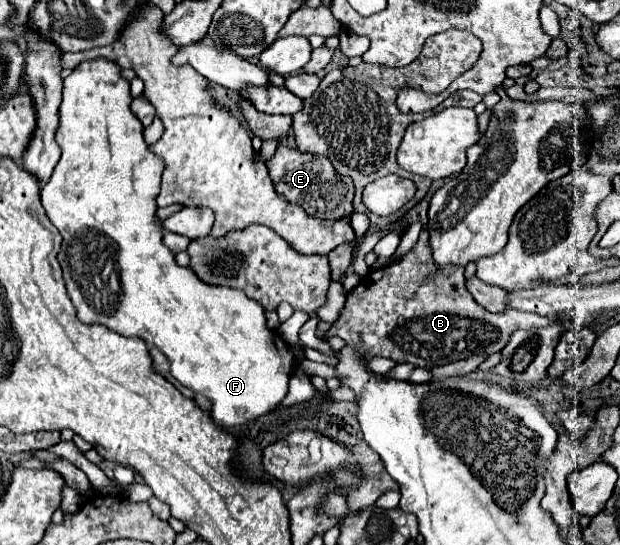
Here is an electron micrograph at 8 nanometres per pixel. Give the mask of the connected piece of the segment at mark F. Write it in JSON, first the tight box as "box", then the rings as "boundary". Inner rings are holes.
{"box":[42,57,294,427],"boundary":[[[96,57],[96,59],[90,59],[90,61],[82,61],[82,63],[80,63],[80,65],[76,65],[76,67],[74,67],[74,71],[72,71],[72,73],[70,73],[70,75],[68,75],[68,77],[66,77],[66,79],[64,79],[64,95],[62,95],[62,103],[60,103],[60,127],[58,127],[58,131],[56,131],[56,141],[58,141],[58,145],[60,145],[60,149],[62,149],[62,157],[60,157],[60,161],[58,161],[58,165],[56,165],[56,169],[54,169],[54,173],[52,173],[52,179],[50,179],[50,181],[48,181],[48,185],[46,185],[46,187],[44,187],[44,189],[42,189],[42,207],[44,207],[44,209],[46,209],[46,215],[48,215],[48,217],[50,217],[50,221],[52,221],[52,223],[54,223],[54,227],[56,227],[56,229],[58,229],[58,231],[60,231],[60,233],[62,233],[62,237],[64,237],[64,239],[66,239],[66,243],[70,243],[70,245],[68,245],[68,249],[66,249],[66,247],[62,247],[62,251],[60,251],[60,253],[58,253],[58,261],[60,261],[60,265],[62,265],[62,271],[64,271],[64,281],[66,281],[66,289],[68,289],[68,295],[70,295],[70,299],[72,299],[72,303],[74,303],[74,307],[76,307],[76,315],[78,315],[78,319],[80,319],[80,321],[82,321],[82,323],[100,323],[100,325],[104,325],[104,327],[108,327],[108,329],[110,329],[110,331],[114,331],[114,333],[120,333],[120,335],[124,335],[124,337],[138,337],[138,339],[142,339],[142,341],[146,341],[146,343],[148,343],[148,345],[152,345],[152,347],[156,347],[156,349],[160,349],[160,351],[162,351],[162,353],[164,353],[164,355],[166,355],[166,357],[168,357],[168,361],[170,361],[170,363],[172,363],[172,365],[170,365],[170,375],[172,375],[172,377],[174,377],[174,379],[176,379],[176,381],[178,381],[178,383],[182,383],[182,385],[184,385],[184,387],[188,387],[188,389],[190,389],[190,391],[194,391],[194,393],[200,393],[200,395],[204,395],[204,397],[206,397],[206,399],[210,399],[210,403],[212,403],[212,409],[210,409],[210,419],[212,419],[212,421],[214,421],[214,423],[216,423],[216,425],[224,425],[224,427],[238,427],[238,425],[244,425],[244,423],[248,423],[248,421],[254,421],[254,419],[258,419],[258,417],[262,417],[262,415],[266,415],[266,413],[270,413],[270,411],[274,411],[274,409],[276,409],[276,407],[278,407],[278,405],[280,405],[280,403],[282,403],[282,401],[284,401],[284,397],[286,397],[286,393],[288,393],[288,379],[290,379],[290,373],[292,373],[292,369],[294,369],[294,353],[292,353],[292,347],[290,347],[290,345],[288,345],[288,343],[284,343],[284,339],[282,339],[282,345],[276,345],[276,333],[274,333],[274,331],[272,331],[272,329],[270,329],[270,327],[268,327],[268,323],[266,323],[266,315],[264,315],[264,309],[262,309],[262,305],[258,305],[258,303],[256,303],[256,301],[254,301],[254,299],[248,299],[248,297],[246,297],[246,293],[244,293],[244,291],[240,291],[240,289],[232,289],[232,287],[214,287],[214,285],[206,285],[206,283],[202,283],[202,281],[200,281],[200,279],[198,279],[198,277],[196,277],[196,275],[194,275],[194,271],[190,271],[190,269],[188,269],[188,267],[180,267],[180,265],[176,265],[176,261],[174,261],[174,253],[172,253],[172,251],[170,251],[170,249],[168,249],[168,247],[166,247],[166,245],[164,245],[164,243],[162,243],[162,225],[160,225],[160,223],[158,223],[158,221],[156,221],[156,217],[154,217],[154,213],[156,213],[156,203],[154,203],[154,199],[156,199],[156,195],[158,195],[158,191],[160,191],[160,175],[162,175],[162,159],[158,159],[158,157],[156,157],[156,155],[154,155],[154,153],[150,153],[150,151],[148,151],[148,145],[146,145],[146,141],[144,141],[144,137],[142,137],[142,123],[140,123],[140,121],[138,121],[138,117],[136,117],[136,115],[134,115],[134,113],[132,113],[132,111],[130,111],[130,103],[132,103],[132,95],[130,95],[130,83],[128,83],[128,79],[126,79],[126,77],[122,77],[122,67],[120,67],[120,65],[118,65],[118,63],[114,63],[114,61],[110,61],[110,59],[102,59],[102,57]],[[74,235],[78,235],[78,237],[76,237],[76,239],[114,239],[114,243],[116,243],[116,247],[118,247],[118,275],[122,275],[122,293],[120,293],[120,295],[114,295],[114,297],[96,297],[96,295],[84,295],[84,293],[82,293],[82,299],[80,299],[80,291],[78,291],[78,285],[76,285],[76,283],[74,283],[74,281],[76,281],[76,279],[72,279],[72,275],[70,275],[70,273],[72,273],[72,265],[68,265],[68,263],[70,263],[70,257],[72,257],[72,255],[74,255],[74,253],[76,253],[76,251],[78,251],[78,245],[76,245],[76,243],[74,243],[74,241],[70,241],[70,239],[74,239]]]}

